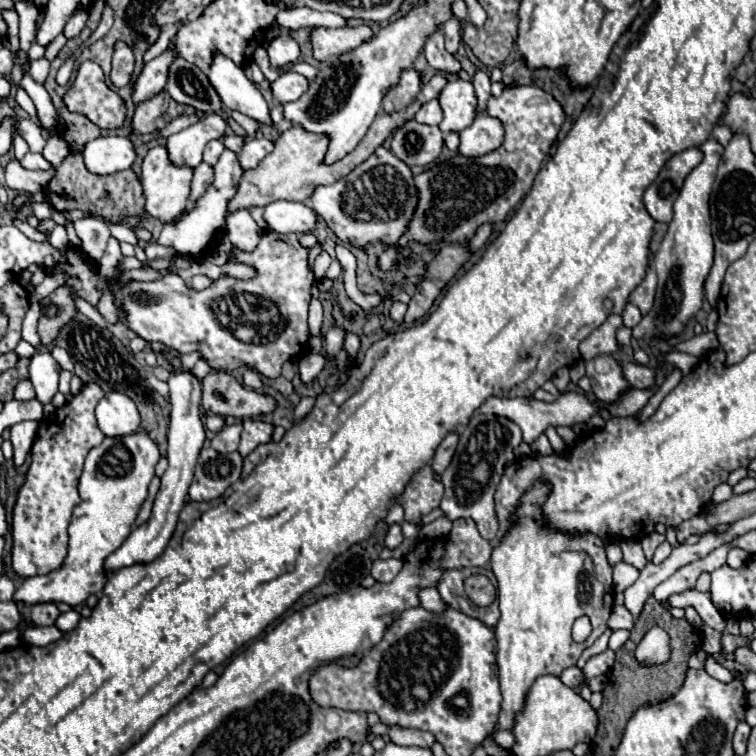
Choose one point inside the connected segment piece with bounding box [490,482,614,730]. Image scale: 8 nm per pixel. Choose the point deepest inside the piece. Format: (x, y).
(546, 579)

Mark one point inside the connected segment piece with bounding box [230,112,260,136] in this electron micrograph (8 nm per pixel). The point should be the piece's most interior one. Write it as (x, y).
(248, 124)

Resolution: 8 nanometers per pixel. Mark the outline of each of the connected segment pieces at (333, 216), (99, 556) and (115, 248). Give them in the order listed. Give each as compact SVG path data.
M380 146L346 178L334 182L332 186L316 188L310 204L326 220L332 232L340 240L350 242L354 248L366 248L372 242L392 246L410 226L418 208L418 188L414 184L412 170L390 150Z
M144 430L132 436L104 438L100 446L92 448L86 456L84 472L80 476L82 502L74 510L68 528L70 542L64 564L44 576L26 578L14 594L14 602L66 602L70 606L78 606L84 604L90 594L102 592L108 580L104 560L130 534L132 522L136 520L138 510L148 496L148 486L154 478L154 466L158 460L160 452Z
M110 237L105 255L98 264L98 271L106 281L112 279L115 266L122 257L119 241L114 237Z

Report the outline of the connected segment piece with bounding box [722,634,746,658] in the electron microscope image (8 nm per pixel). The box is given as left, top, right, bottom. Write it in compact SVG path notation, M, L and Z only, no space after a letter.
M724 634L724 638L722 638L722 644L724 644L724 656L726 656L726 658L732 658L732 648L738 648L738 646L746 646L746 640L744 640L742 636Z

